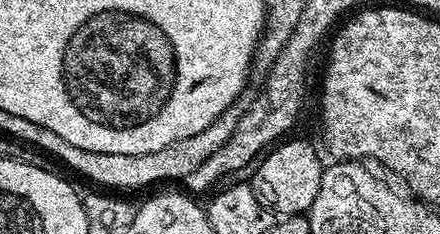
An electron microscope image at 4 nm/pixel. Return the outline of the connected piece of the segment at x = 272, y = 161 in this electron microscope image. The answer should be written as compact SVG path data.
M286 139L272 150L266 151L260 157L261 165L254 170L253 177L248 177L247 180L249 188L255 198L259 198L261 205L281 218L308 213L315 202L323 171L323 163L321 164L320 158L317 157L316 150L305 140L291 139Z

